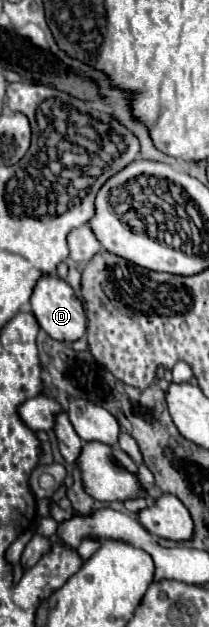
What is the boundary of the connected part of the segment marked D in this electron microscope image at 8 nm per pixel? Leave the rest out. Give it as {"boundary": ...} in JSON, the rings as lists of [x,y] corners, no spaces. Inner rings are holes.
{"boundary":[[[44,275],[32,293],[32,313],[36,315],[40,327],[56,341],[66,341],[66,343],[74,343],[78,341],[88,327],[88,319],[86,319],[86,311],[82,305],[82,299],[76,295],[76,291],[62,279],[58,279],[56,275]]]}

